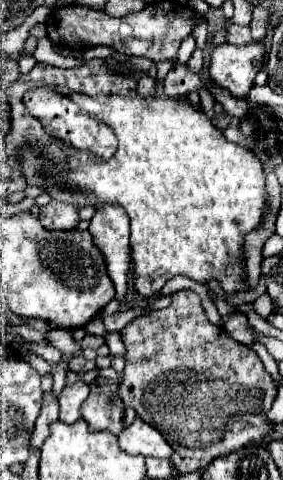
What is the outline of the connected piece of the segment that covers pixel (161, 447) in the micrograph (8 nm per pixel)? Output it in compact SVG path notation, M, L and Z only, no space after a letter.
M136 418L132 426L124 428L124 432L118 432L118 444L128 454L140 454L152 458L172 456L172 448L164 440L164 436L140 418Z

